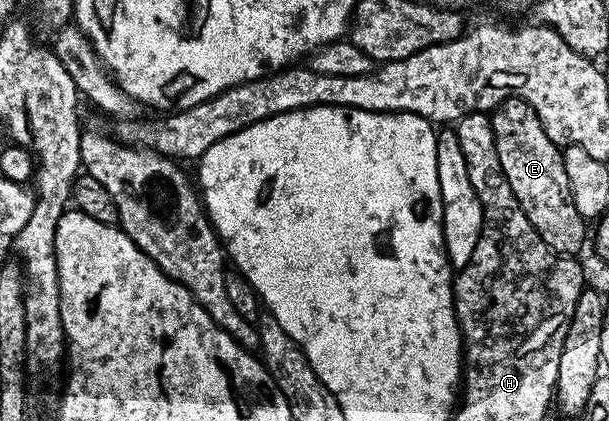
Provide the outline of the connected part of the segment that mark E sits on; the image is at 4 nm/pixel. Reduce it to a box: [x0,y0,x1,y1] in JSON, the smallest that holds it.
[490,97,588,255]

